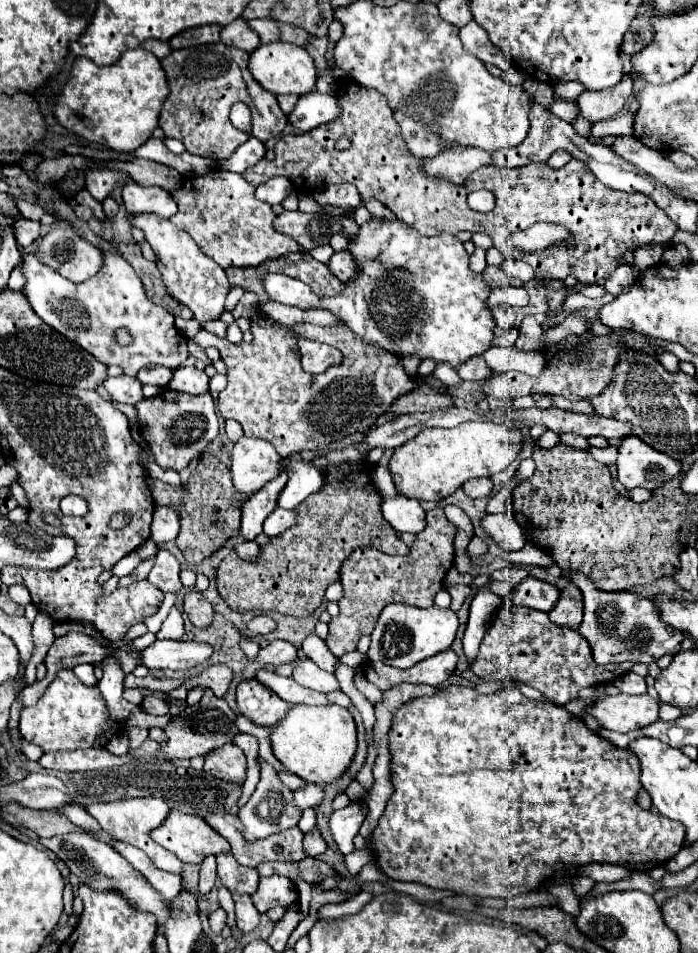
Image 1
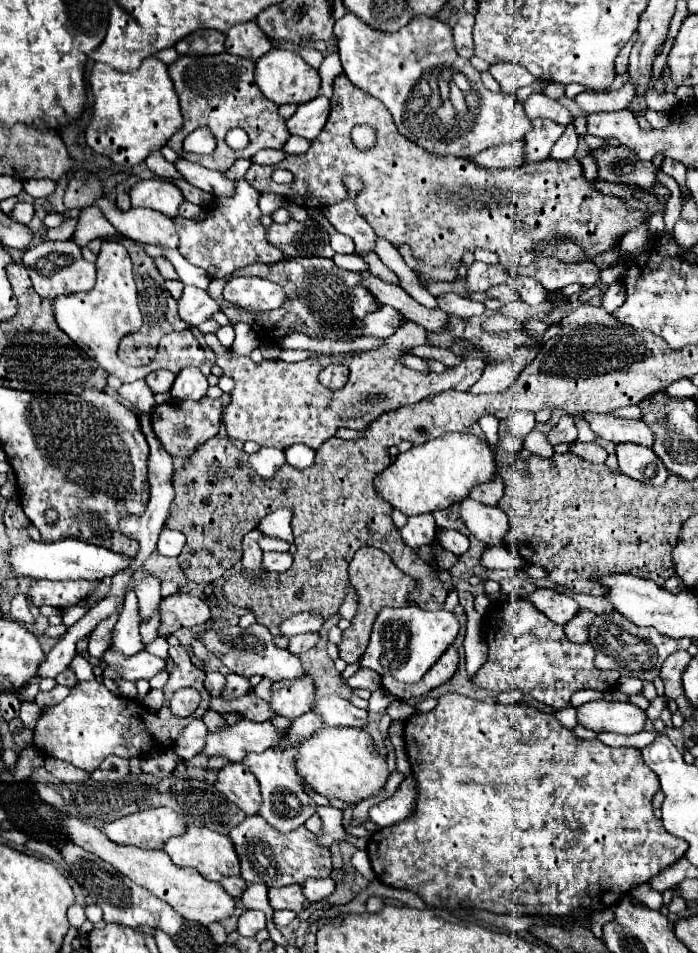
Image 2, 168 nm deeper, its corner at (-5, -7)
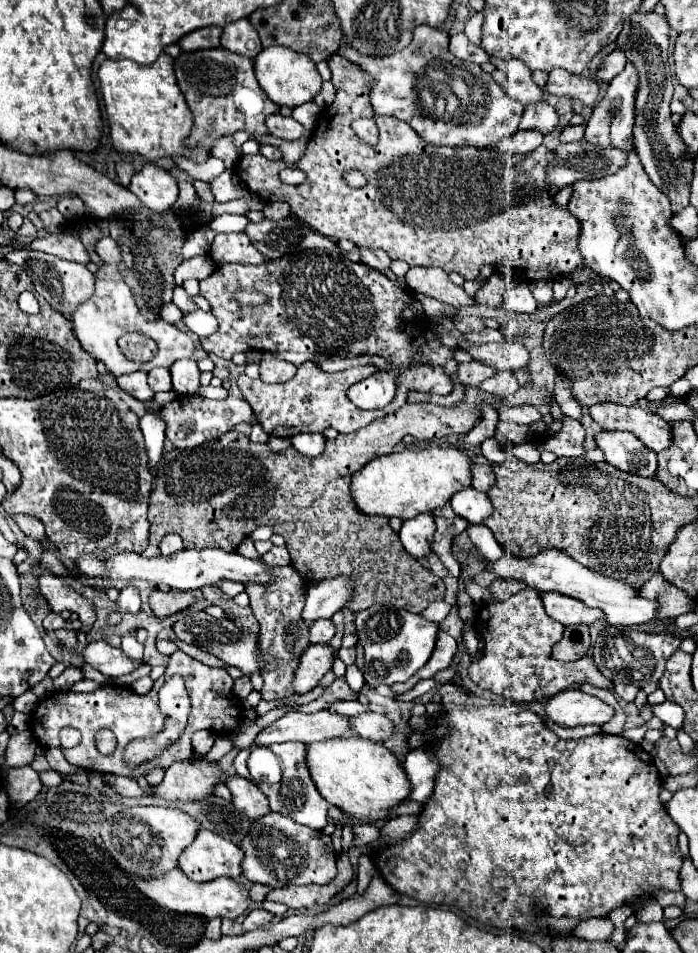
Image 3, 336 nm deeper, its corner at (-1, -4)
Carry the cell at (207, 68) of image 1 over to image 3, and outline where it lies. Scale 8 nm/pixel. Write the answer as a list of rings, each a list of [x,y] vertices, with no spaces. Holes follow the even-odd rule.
[[[224,47],[182,53],[176,59],[176,79],[178,85],[194,113],[194,129],[188,137],[188,145],[202,145],[210,151],[210,145],[222,135],[232,135],[236,131],[266,133],[266,117],[278,113],[278,105],[272,103],[260,89],[252,59],[232,53]],[[208,127],[212,131],[208,133]]]

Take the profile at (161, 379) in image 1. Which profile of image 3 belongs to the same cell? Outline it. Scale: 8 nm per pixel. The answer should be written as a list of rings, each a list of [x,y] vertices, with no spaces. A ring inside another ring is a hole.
[[[154,367],[148,371],[148,383],[152,391],[172,391],[172,381],[170,381],[170,371],[164,367]]]

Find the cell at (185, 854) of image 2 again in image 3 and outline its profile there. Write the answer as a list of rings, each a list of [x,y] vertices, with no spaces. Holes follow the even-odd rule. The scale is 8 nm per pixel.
[[[200,829],[198,839],[182,853],[180,869],[198,883],[206,883],[218,877],[238,879],[242,875],[242,849],[226,841],[212,831]]]

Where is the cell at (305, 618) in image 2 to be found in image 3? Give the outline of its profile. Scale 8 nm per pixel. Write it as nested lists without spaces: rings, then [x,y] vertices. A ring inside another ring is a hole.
[[[344,575],[312,583],[308,587],[302,619],[308,623],[316,619],[330,619],[336,611],[346,607],[346,603],[352,599],[352,593],[354,581]]]

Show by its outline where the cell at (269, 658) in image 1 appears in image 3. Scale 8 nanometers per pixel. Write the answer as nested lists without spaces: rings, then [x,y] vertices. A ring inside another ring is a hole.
[[[318,619],[310,625],[310,643],[330,643],[336,635],[336,625],[332,619]]]

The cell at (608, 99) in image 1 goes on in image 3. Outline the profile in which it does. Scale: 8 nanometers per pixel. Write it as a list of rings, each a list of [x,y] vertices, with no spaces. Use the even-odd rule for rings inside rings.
[[[552,69],[548,73],[546,89],[550,91],[550,95],[580,99],[586,105],[594,105],[598,97],[596,79],[584,77],[584,75],[572,75],[566,69]]]

